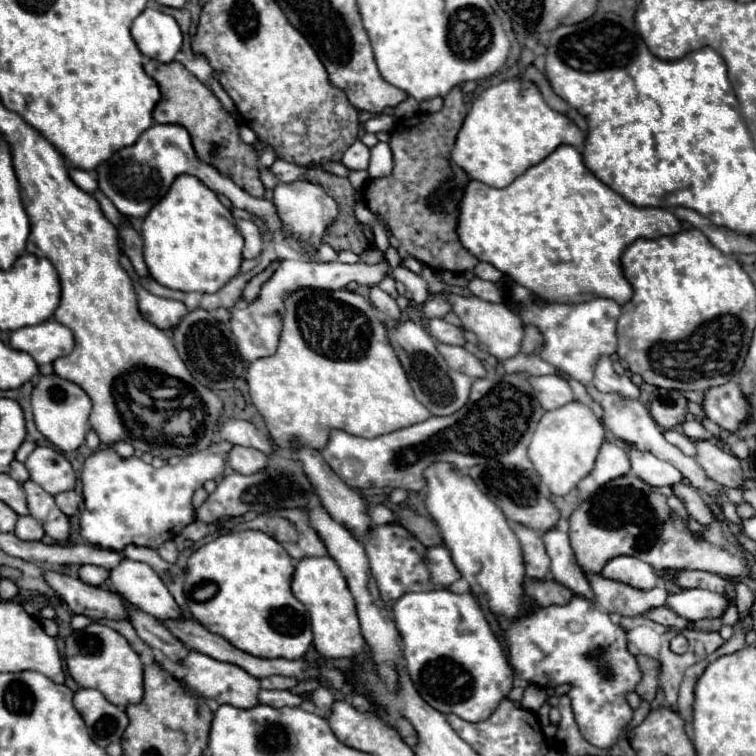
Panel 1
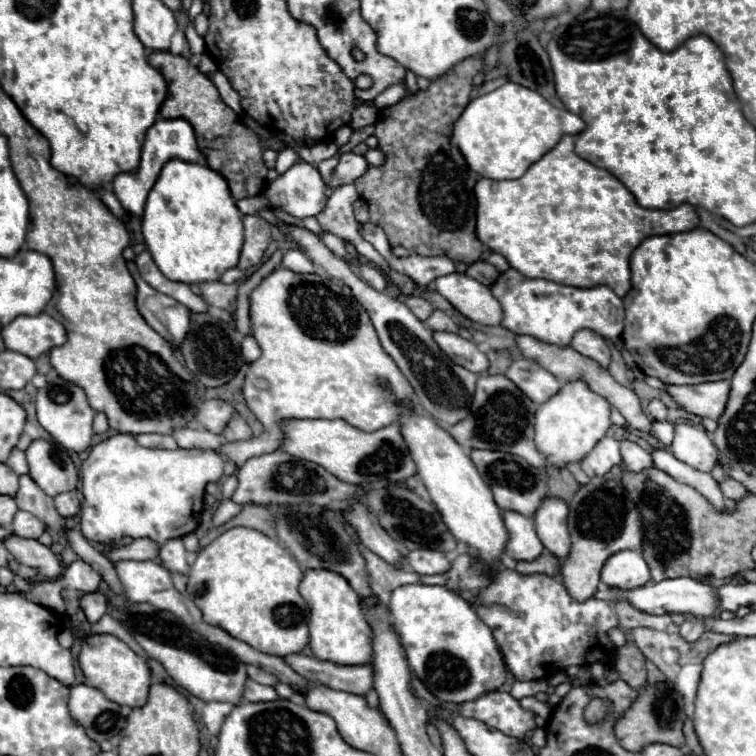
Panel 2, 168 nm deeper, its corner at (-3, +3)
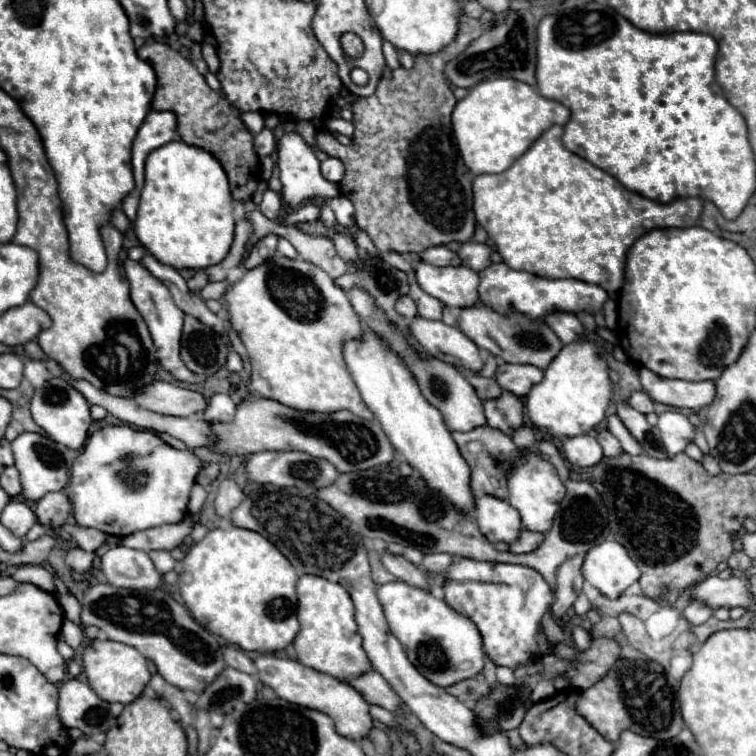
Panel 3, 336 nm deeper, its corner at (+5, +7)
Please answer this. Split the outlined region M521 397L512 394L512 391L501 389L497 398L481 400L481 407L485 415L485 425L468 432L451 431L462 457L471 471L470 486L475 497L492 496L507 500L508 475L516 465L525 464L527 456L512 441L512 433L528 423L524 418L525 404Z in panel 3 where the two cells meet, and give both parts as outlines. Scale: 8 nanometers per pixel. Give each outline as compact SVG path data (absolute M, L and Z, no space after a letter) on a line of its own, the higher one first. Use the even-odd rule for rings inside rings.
M501 389L497 398L481 400L485 425L506 436L512 436L515 430L528 423L524 418L525 404L520 398L512 394L512 391Z
M486 425L468 432L451 431L451 436L460 449L462 457L470 466L470 486L475 497L488 495L507 500L509 497L508 475L516 465L527 462L527 456L514 444L512 438L499 430L489 429Z

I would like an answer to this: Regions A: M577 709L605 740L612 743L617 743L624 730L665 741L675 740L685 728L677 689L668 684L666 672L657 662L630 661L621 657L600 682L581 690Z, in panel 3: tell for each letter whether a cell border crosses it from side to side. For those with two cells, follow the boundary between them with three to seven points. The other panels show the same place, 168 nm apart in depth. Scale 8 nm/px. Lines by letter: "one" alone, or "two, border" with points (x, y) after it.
A: one

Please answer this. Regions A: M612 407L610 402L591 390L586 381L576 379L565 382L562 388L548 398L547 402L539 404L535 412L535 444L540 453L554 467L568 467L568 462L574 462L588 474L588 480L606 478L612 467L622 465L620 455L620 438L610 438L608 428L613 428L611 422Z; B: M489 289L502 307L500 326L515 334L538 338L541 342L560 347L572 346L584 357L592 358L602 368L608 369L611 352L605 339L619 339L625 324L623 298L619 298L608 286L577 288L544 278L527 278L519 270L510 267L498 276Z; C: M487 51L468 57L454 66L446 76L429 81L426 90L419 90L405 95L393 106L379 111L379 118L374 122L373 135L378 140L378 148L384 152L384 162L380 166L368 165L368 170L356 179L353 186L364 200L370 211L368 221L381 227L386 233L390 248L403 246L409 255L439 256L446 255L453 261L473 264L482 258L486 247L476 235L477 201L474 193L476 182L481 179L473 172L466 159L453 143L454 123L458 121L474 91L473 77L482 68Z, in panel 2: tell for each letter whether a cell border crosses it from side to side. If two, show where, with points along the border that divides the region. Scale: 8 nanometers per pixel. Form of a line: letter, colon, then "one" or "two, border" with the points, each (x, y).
A: two, border (608, 434), (592, 449), (577, 464)
B: two, border (604, 339), (592, 329), (583, 328), (578, 329), (573, 334), (569, 345)
C: one

